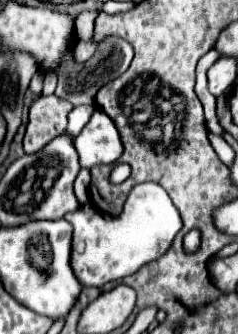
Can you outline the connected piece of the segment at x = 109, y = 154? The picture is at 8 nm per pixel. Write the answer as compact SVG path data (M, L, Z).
M96 109L92 113L92 119L86 123L74 143L82 167L116 163L124 151L114 121L102 109Z

